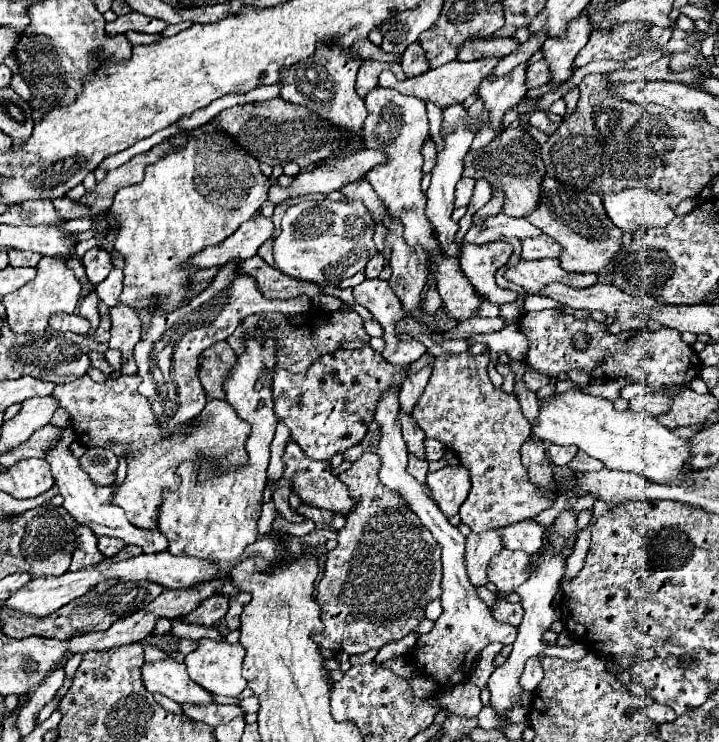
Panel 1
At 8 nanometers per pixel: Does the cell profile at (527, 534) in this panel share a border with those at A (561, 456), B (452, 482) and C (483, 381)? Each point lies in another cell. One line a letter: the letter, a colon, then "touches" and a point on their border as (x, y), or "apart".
A: apart
B: apart
C: touches (516, 522)

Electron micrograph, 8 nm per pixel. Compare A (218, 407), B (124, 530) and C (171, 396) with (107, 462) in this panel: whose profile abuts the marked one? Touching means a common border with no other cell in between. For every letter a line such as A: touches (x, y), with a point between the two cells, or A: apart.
A: touches (104, 448)
B: touches (90, 477)
C: apart

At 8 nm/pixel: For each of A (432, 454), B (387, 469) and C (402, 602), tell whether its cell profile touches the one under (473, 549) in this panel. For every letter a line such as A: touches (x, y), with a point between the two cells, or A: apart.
A: apart
B: touches (465, 565)
C: apart

